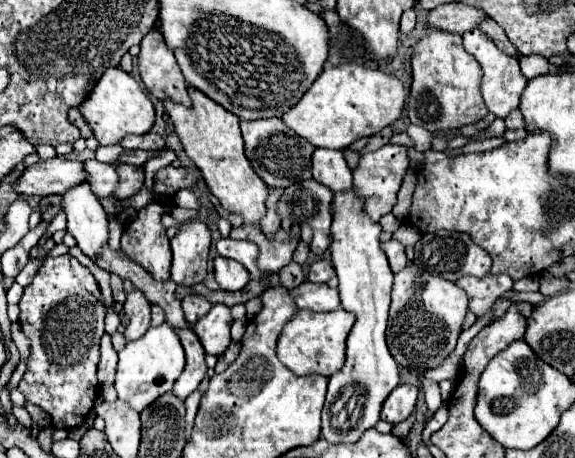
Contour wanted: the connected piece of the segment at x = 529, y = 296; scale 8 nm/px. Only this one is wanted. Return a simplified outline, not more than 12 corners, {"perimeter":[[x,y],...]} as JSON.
{"perimeter":[[508,292],[512,300],[524,300],[532,306],[540,304],[544,296],[540,292]]}

